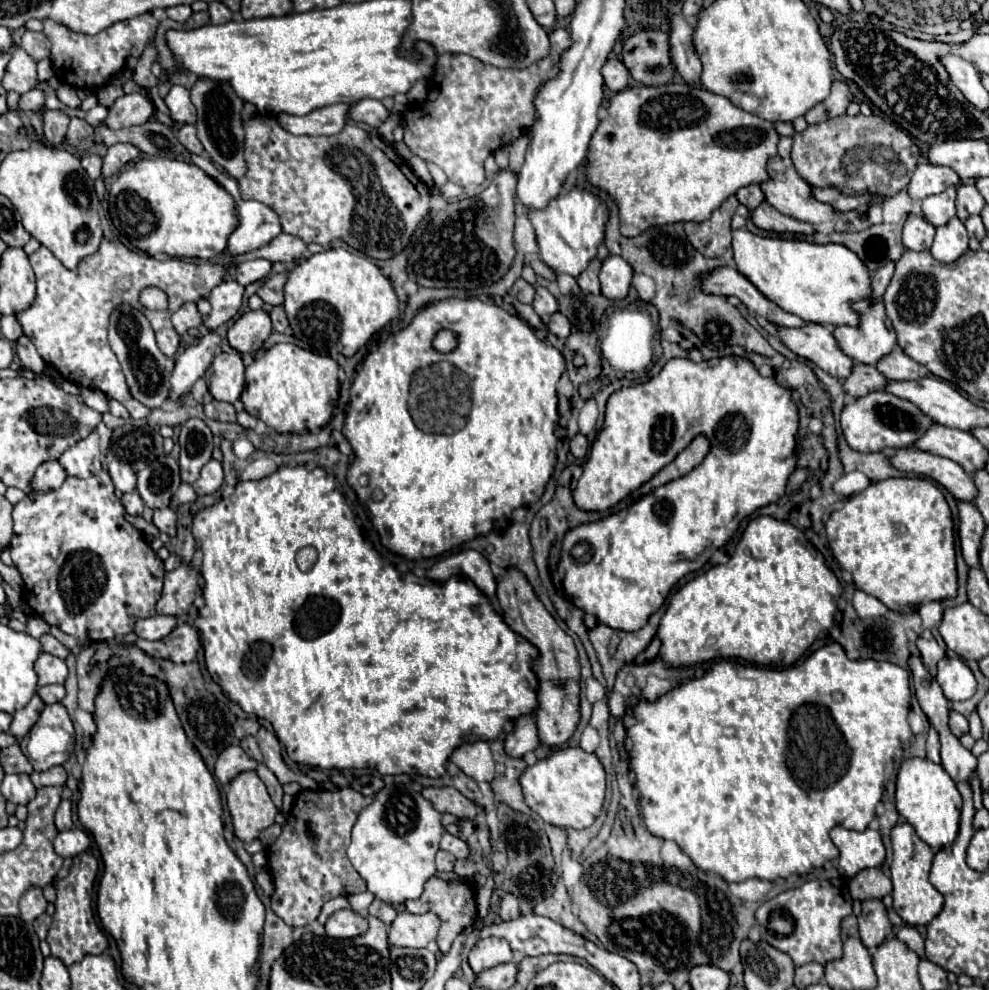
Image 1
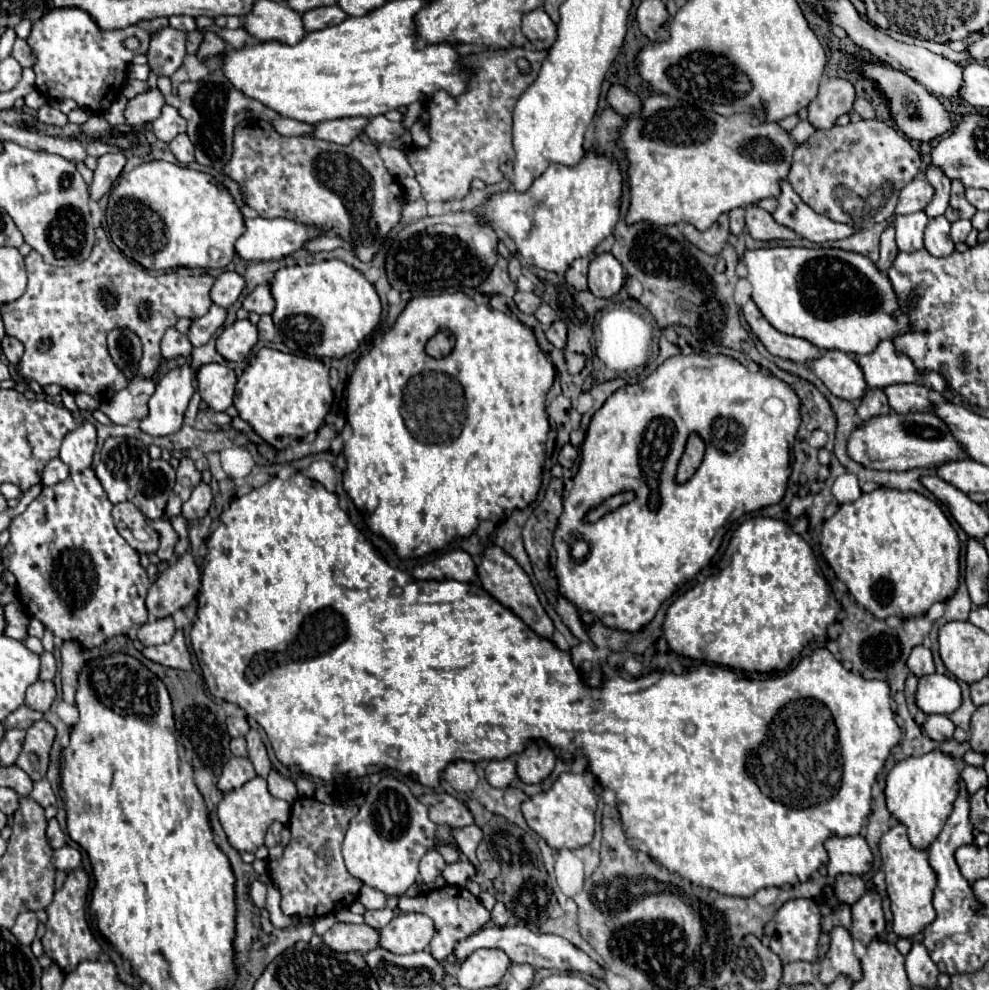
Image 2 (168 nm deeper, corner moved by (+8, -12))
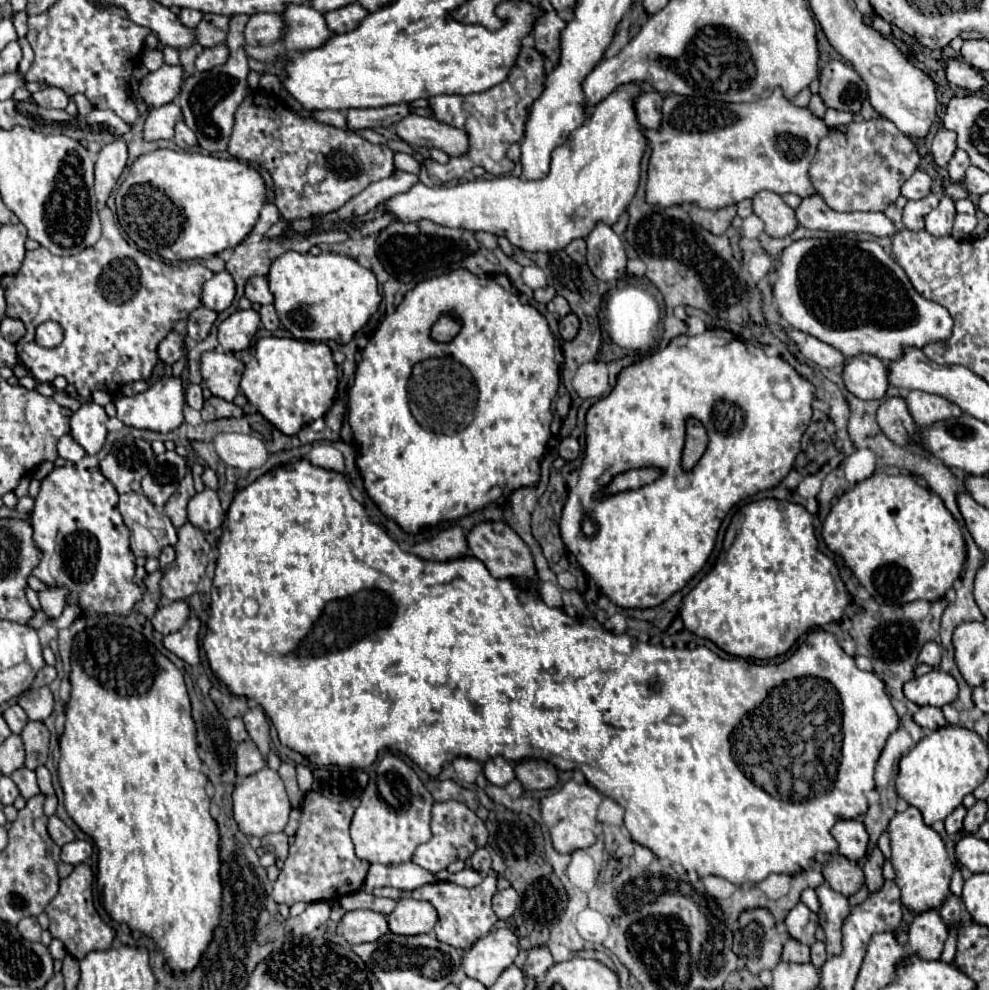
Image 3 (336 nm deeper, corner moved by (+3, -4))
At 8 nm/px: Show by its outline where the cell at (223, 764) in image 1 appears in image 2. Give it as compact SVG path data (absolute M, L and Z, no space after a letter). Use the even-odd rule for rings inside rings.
M232 757L224 769L222 769L222 775L218 779L218 789L222 793L230 791L230 789L236 789L240 785L244 785L246 781L254 779L256 777L256 771L250 763L250 759L244 759L244 757Z

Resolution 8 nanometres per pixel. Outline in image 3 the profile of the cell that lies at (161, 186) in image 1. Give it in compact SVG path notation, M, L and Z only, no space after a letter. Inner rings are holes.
M157 149L141 155L131 167L127 179L117 191L117 217L127 235L147 253L157 253L167 261L203 259L219 255L229 247L237 247L255 227L259 211L265 205L267 187L263 177L237 159L219 159L189 151Z

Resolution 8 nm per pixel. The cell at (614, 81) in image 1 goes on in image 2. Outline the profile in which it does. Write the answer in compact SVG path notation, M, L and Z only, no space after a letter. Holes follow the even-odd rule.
M610 85L606 99L612 105L612 109L622 117L628 117L630 113L640 109L640 99L622 85Z

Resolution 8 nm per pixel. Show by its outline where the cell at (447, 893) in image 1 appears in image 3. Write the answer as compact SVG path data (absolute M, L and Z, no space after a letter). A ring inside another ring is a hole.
M487 875L483 883L473 889L465 889L449 881L445 883L437 881L437 883L429 883L415 889L411 895L413 899L429 901L437 909L439 919L435 925L435 933L439 941L445 941L447 945L453 945L459 949L469 949L477 939L485 937L491 931L491 927L497 923L497 915L491 909L491 899L495 893L497 893L497 875Z

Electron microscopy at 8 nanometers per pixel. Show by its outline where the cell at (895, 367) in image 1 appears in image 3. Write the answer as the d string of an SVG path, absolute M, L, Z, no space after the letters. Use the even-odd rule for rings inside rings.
M911 391L905 401L919 427L929 427L933 423L963 415L961 409L957 409L957 405L945 401L945 397L933 397L931 393Z

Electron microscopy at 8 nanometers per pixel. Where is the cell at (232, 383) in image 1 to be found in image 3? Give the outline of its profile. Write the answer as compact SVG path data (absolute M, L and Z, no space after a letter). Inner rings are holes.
M207 351L201 357L201 375L215 397L233 401L239 393L239 381L245 365L233 355L221 351Z

